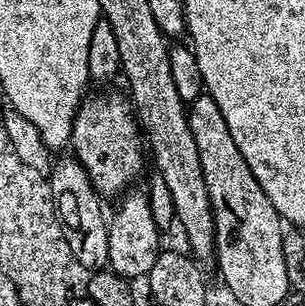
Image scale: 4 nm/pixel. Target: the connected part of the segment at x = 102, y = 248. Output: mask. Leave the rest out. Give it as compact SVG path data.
M75 157L60 158L52 166L52 174L50 170L50 185L54 195L54 201L58 207L58 217L62 227L62 233L69 242L70 251L87 268L100 268L108 261L108 222L100 215L101 195L94 187L90 176L86 172L86 168L82 168L82 164L76 161Z

